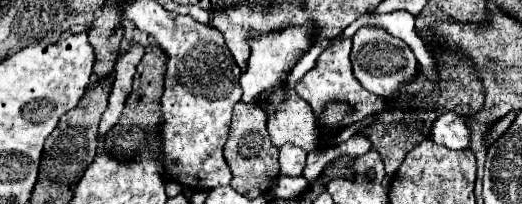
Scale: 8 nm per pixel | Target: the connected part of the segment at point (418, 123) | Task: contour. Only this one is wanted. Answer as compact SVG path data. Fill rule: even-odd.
M437 54L435 58L435 68L439 74L439 84L433 84L425 74L419 74L399 90L397 98L389 98L387 106L381 114L375 116L375 122L369 124L367 128L361 128L359 134L367 136L369 142L373 144L373 150L379 150L379 156L385 164L387 176L393 176L397 168L401 166L403 158L407 156L409 150L413 150L419 142L427 140L431 136L431 126L433 122L447 114L471 114L483 108L485 100L485 88L481 86L481 80L473 74L473 66L465 66L457 54Z

